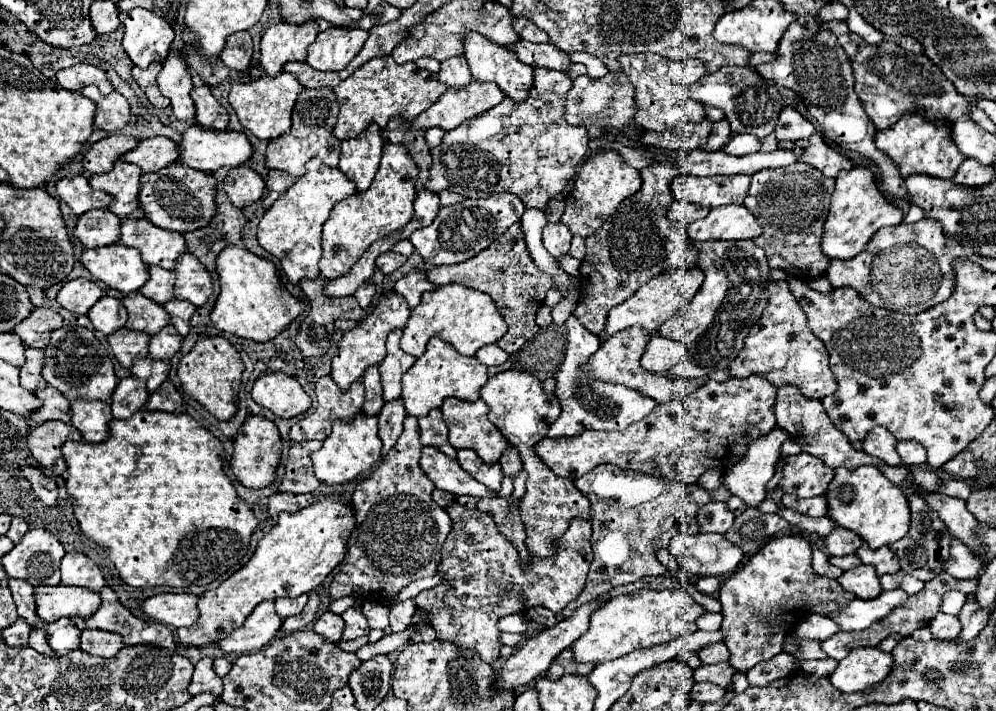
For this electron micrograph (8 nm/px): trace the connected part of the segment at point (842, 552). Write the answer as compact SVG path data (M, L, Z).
M835 527L833 533L825 537L827 553L829 555L839 555L839 557L855 553L861 543L863 543L861 537L857 537L855 533L849 533L847 529L841 529L841 527Z

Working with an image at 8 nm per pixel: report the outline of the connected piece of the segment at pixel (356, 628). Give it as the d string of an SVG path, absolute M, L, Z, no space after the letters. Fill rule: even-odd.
M349 607L343 615L343 621L345 621L345 629L343 629L343 639L349 641L349 639L357 639L359 635L369 635L369 625L367 625L367 619L365 615L361 613L359 607Z

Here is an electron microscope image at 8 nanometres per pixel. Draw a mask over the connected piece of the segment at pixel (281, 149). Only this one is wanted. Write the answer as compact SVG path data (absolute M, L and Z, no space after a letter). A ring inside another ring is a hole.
M303 89L303 93L297 97L297 103L293 107L293 127L285 137L277 137L269 141L267 153L265 153L265 167L267 169L279 169L287 171L291 177L299 179L305 173L305 163L311 157L321 157L321 161L329 167L337 167L339 161L339 139L333 135L333 127L337 121L339 105L335 99L335 93L331 89Z

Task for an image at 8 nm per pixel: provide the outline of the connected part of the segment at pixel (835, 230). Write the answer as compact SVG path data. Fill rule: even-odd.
M853 167L851 171L841 171L835 181L837 185L823 227L821 249L829 259L851 259L865 249L865 245L881 227L899 225L903 221L903 213L881 195L873 181L873 173L867 167Z

